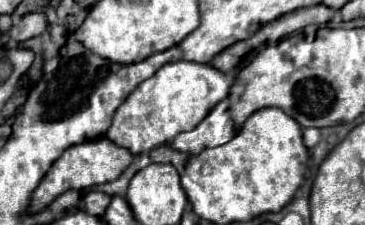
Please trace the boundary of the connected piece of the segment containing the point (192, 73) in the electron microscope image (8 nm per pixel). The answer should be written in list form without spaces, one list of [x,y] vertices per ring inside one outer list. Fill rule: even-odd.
[[[174,61],[160,67],[150,79],[140,83],[136,91],[118,107],[106,133],[110,141],[130,149],[134,155],[148,153],[158,145],[172,141],[182,131],[192,131],[208,111],[220,103],[230,91],[222,71],[212,65],[194,61]]]

